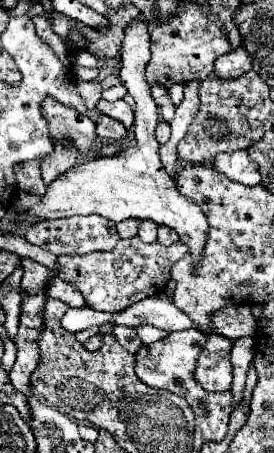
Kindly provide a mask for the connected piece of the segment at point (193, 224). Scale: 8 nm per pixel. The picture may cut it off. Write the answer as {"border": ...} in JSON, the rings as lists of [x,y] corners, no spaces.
{"border":[[[137,18],[133,20],[123,34],[121,44],[121,82],[129,90],[129,94],[135,98],[135,140],[137,148],[123,150],[121,156],[107,156],[97,160],[87,160],[77,164],[69,174],[57,178],[45,192],[43,198],[35,194],[21,192],[17,194],[17,210],[31,214],[41,220],[55,220],[55,218],[69,218],[69,216],[87,216],[87,214],[99,214],[113,222],[123,222],[127,218],[149,218],[155,224],[165,224],[173,228],[181,242],[189,246],[193,252],[193,258],[197,260],[201,256],[201,248],[205,246],[209,224],[205,214],[197,204],[187,200],[179,194],[173,180],[163,170],[161,158],[159,158],[159,142],[155,140],[155,126],[159,120],[159,106],[155,104],[151,96],[151,88],[145,80],[145,66],[151,58],[149,52],[149,30],[147,24]]]}

